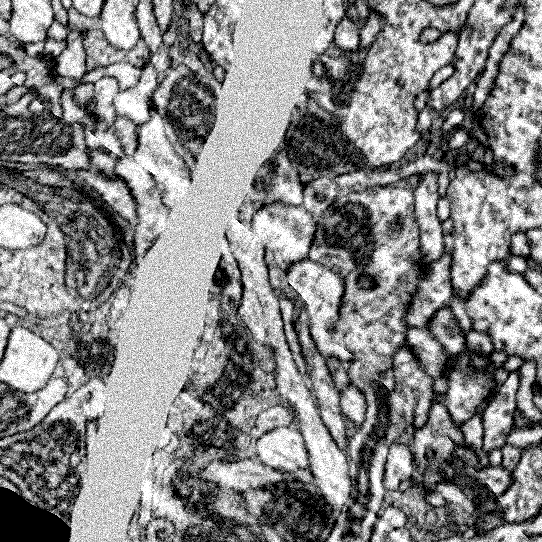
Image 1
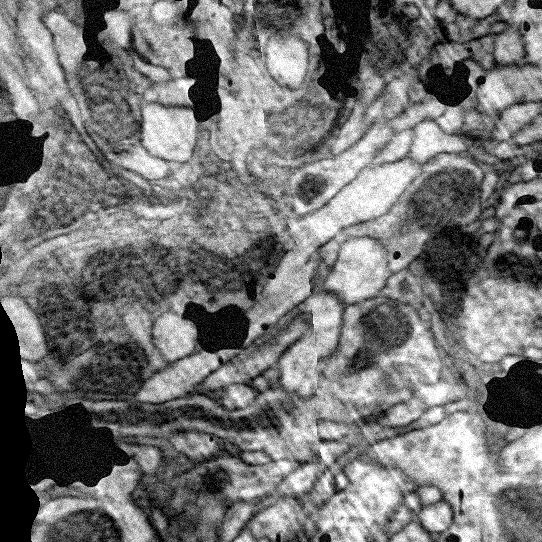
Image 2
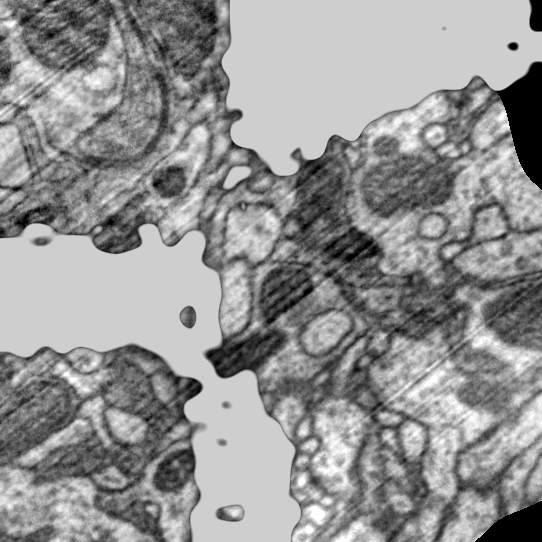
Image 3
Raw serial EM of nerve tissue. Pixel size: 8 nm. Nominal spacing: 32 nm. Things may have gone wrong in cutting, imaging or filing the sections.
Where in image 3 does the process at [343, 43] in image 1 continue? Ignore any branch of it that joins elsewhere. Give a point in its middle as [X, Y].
[435, 135]

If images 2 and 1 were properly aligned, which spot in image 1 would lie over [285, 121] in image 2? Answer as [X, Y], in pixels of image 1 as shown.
[76, 253]

